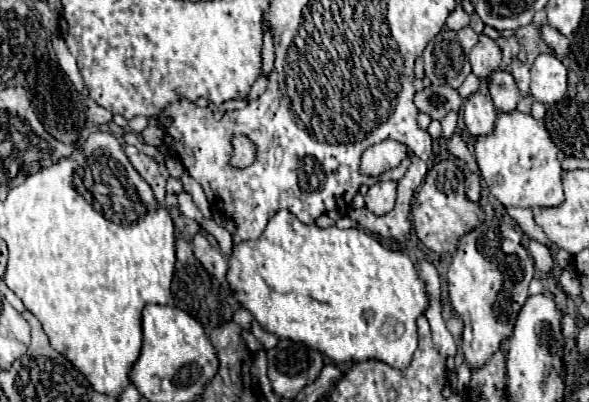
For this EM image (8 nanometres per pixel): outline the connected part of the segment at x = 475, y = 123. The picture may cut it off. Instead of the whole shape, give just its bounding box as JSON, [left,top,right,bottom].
[463,91,497,137]

